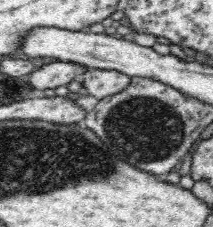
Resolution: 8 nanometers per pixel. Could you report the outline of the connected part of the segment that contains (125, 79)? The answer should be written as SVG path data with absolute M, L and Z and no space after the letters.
M89 69L84 73L83 93L92 95L100 101L124 91L130 85L131 78L115 70Z

